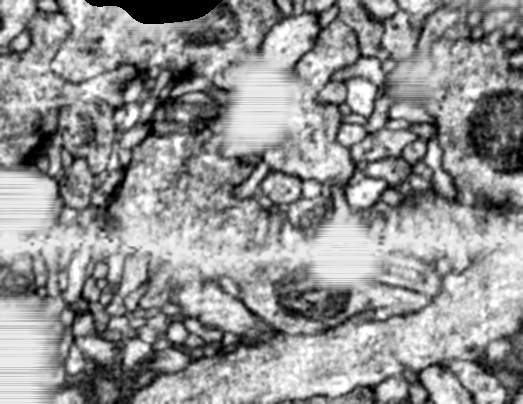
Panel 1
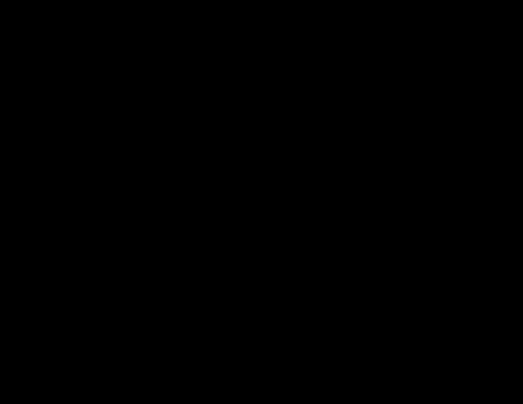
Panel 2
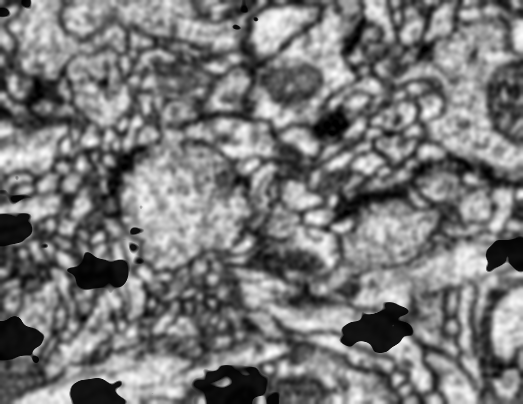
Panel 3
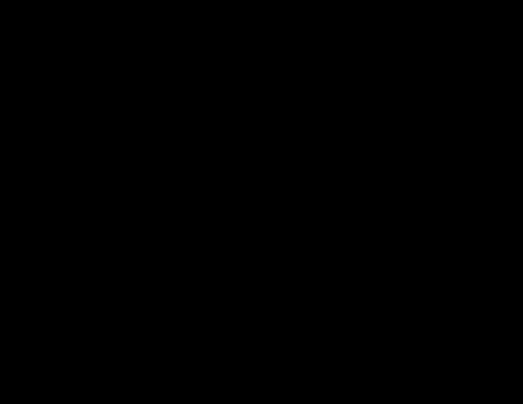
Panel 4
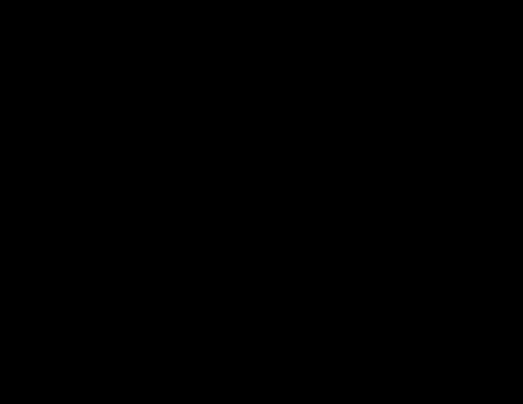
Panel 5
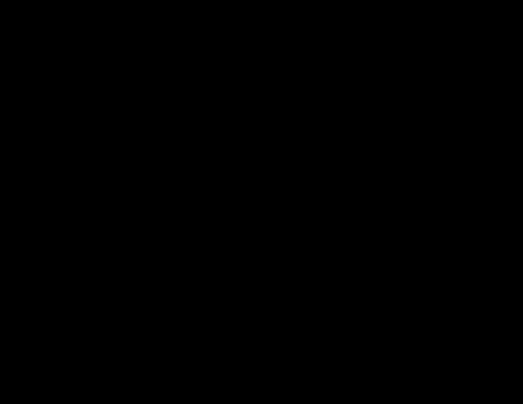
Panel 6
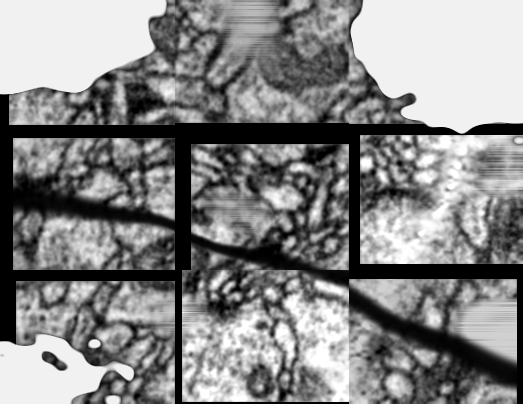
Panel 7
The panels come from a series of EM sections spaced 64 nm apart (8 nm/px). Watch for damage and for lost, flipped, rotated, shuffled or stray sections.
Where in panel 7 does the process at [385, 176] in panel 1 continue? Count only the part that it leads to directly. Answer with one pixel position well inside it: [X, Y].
[427, 177]

